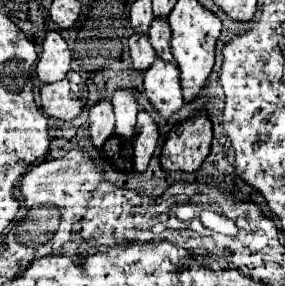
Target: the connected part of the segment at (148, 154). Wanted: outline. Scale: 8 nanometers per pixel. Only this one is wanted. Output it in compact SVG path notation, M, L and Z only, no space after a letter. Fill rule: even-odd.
M138 112L138 124L134 132L134 170L144 172L158 144L158 126L148 112Z

